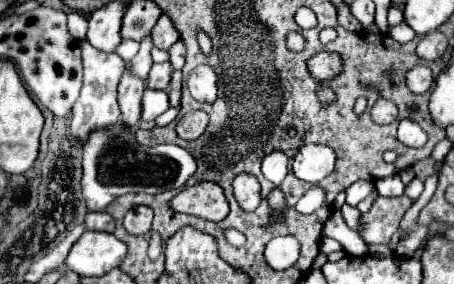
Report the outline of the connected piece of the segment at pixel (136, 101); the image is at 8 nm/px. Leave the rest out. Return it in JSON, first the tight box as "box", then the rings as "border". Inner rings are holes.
{"box":[118,65,146,127],"border":[[[128,65],[124,67],[124,77],[120,77],[118,85],[118,103],[122,109],[122,121],[130,127],[136,127],[140,121],[140,99],[146,85],[134,73],[128,73]]]}

